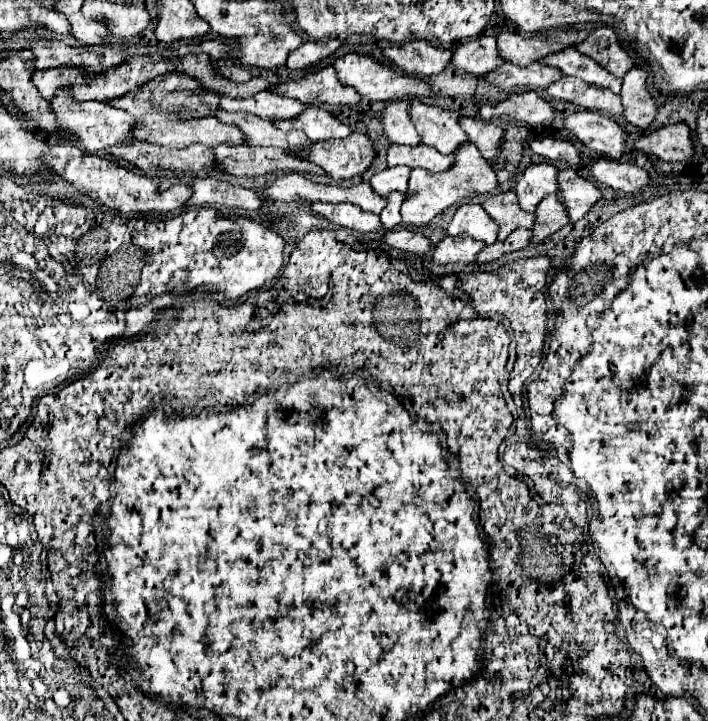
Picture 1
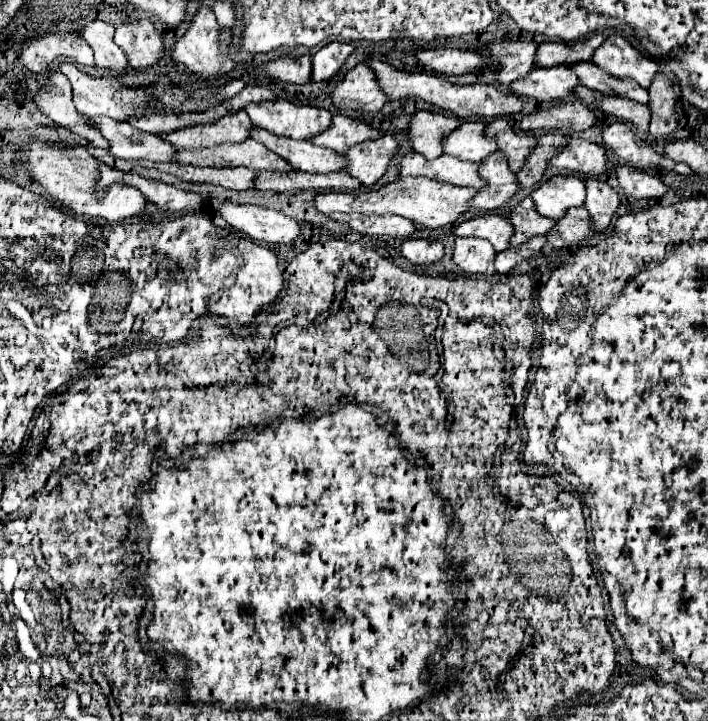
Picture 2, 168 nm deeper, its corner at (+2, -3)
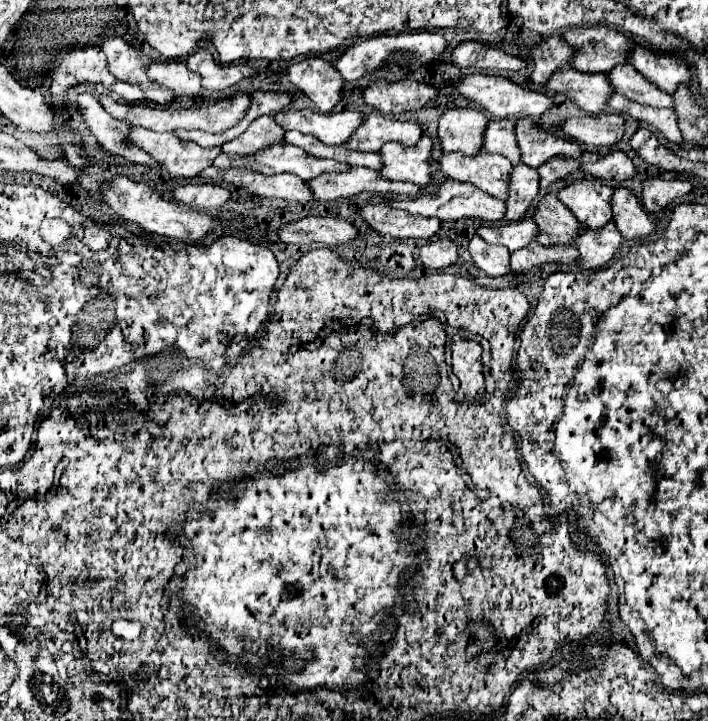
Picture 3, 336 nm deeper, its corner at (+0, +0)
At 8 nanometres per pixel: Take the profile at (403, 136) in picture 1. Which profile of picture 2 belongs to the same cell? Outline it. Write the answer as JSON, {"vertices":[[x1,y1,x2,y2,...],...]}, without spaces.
{"vertices":[[419,111,411,117,411,145,417,153,425,155,427,159,437,159,443,155,443,139,449,131,455,131,461,125,457,117,449,117,443,113]]}

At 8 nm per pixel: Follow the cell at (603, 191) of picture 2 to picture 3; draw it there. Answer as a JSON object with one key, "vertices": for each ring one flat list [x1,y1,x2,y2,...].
{"vertices":[[615,188,611,196,613,220,623,238,643,238,655,230,655,224,639,204,637,196,627,188]]}

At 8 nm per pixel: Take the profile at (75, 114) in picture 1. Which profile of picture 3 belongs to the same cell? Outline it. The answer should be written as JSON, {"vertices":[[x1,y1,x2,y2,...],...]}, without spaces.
{"vertices":[[131,126,127,136,133,146,145,150,153,160,159,162,163,170,181,178,197,176,207,166,211,166,215,156,221,154,221,148,201,148,195,142,179,140,171,132,153,132]]}

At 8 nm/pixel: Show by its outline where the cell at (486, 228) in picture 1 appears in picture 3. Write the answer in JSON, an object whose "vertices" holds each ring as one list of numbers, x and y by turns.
{"vertices":[[523,218,517,222,499,224,499,226,483,224,477,228,477,234,483,240,487,240,489,244,503,244,509,248,509,252,515,252,515,250,527,246,535,238,537,228,531,218]]}

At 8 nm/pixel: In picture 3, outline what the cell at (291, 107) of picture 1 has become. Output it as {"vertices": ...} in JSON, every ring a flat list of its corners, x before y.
{"vertices":[[281,110,273,116,273,120,285,130,299,130,303,134,311,134,319,138,327,146,339,146,351,136,351,132,359,126,363,118,361,112,335,112,335,114,321,114,313,110]]}

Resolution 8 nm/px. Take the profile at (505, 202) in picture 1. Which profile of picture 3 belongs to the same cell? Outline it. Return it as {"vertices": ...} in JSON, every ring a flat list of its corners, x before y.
{"vertices":[[545,194,541,198,539,206,535,208,533,220,539,226,539,234,535,236,535,240,543,246,569,244,581,226,553,194]]}

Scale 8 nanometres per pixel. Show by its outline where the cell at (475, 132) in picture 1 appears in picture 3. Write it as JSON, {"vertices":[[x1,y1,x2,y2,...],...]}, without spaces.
{"vertices":[[531,118,517,120,515,138,521,150,521,158,529,168,537,168,557,154,579,156,583,152,577,140,561,136,561,134,547,134,539,130,539,124]]}

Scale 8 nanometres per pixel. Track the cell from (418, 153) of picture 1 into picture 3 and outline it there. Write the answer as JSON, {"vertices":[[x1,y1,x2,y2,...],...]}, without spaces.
{"vertices":[[449,152,443,154,437,164,439,172,447,178,471,182,499,200,507,198,507,176,511,172,511,162,499,154,465,156,461,152]]}

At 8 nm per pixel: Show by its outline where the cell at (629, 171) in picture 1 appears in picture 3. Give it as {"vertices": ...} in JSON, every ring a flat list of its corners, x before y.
{"vertices":[[647,176,643,180,643,206,647,212,659,214,667,204,685,196,691,190,691,184,685,180,663,180,659,176]]}

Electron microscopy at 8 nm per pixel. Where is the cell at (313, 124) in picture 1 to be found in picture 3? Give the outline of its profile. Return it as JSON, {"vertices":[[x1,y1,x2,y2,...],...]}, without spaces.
{"vertices":[[365,114,359,128,349,136,349,140,343,146,347,150,379,152,379,148,391,140,403,142,407,146,417,144,421,134,423,134,423,130,415,122,387,120,381,114]]}

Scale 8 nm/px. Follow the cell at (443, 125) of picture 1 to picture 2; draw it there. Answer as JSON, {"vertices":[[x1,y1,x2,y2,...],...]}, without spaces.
{"vertices":[[465,121,457,131,445,137,445,153,459,157,463,161,481,161,485,155,495,153,497,141,485,135,487,123,483,121]]}

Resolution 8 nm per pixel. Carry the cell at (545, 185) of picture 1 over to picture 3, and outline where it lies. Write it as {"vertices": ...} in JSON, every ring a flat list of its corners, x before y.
{"vertices":[[575,180,561,188,555,196,561,204,571,208,573,216,591,228,599,228,611,220,611,198,613,188,597,180]]}

